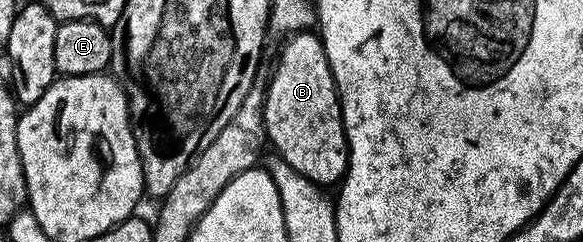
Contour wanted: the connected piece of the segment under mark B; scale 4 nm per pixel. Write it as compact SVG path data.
M302 32L299 34L290 34L284 39L285 47L281 50L281 55L277 58L277 71L270 76L269 82L265 86L265 132L271 146L274 146L276 153L287 164L291 164L291 168L295 168L295 172L299 172L305 178L311 179L312 182L320 184L322 187L329 188L329 185L340 183L345 176L345 171L349 168L349 141L345 135L345 125L341 119L341 99L337 97L337 85L333 83L333 73L329 67L329 61L325 55L325 43L320 37L313 32Z

